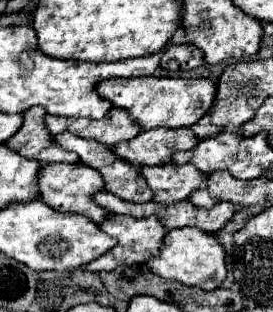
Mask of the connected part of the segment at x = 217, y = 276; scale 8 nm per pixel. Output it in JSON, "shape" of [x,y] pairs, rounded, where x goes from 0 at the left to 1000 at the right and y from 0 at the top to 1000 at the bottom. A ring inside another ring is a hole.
{"shape":[[[663,728],[663,734],[626,734],[604,753],[604,772],[590,785],[590,817],[553,824],[538,837],[538,856],[597,888],[597,894],[634,894],[692,920],[736,920],[751,933],[780,933],[810,920],[810,907],[832,888],[832,849],[824,849],[824,798],[795,772],[788,753],[744,747],[714,728]]]}

